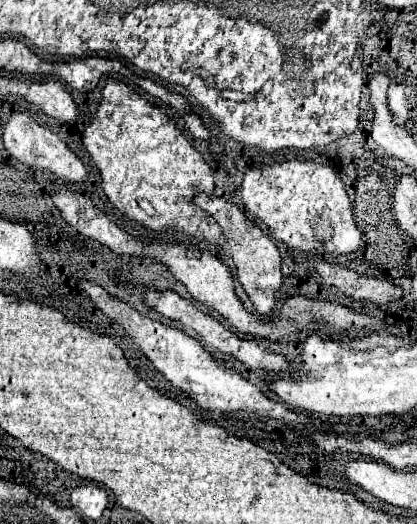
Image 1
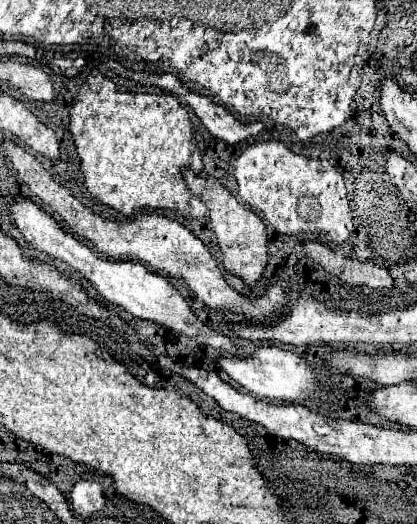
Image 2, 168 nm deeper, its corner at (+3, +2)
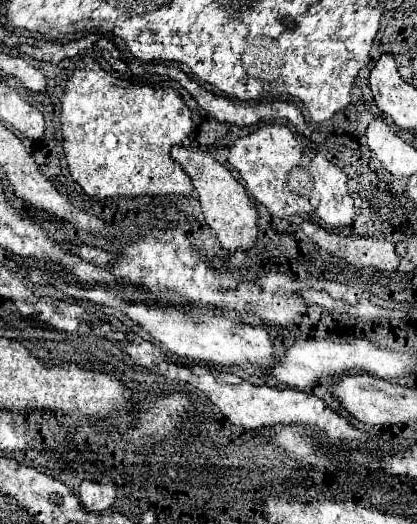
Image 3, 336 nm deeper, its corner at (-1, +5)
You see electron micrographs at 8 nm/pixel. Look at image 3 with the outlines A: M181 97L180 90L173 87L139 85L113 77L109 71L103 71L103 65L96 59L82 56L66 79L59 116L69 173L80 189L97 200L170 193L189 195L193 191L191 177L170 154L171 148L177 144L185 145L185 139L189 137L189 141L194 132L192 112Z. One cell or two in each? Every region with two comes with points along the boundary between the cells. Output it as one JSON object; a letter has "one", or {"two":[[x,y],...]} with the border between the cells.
{"A":"one"}

